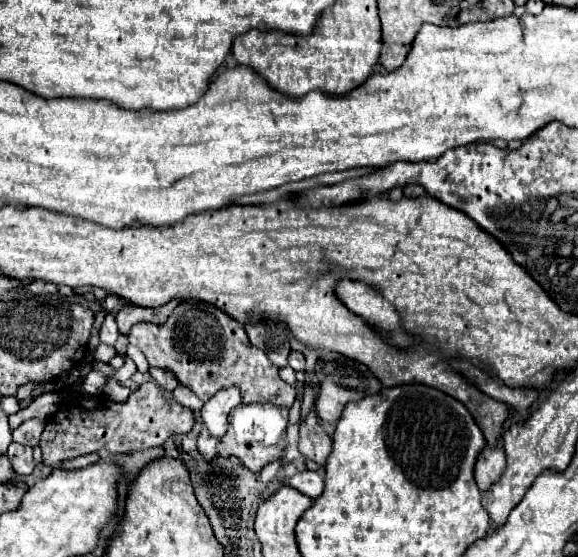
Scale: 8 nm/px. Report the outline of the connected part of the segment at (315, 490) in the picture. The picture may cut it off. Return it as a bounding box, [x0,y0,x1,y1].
[289,470,323,498]

